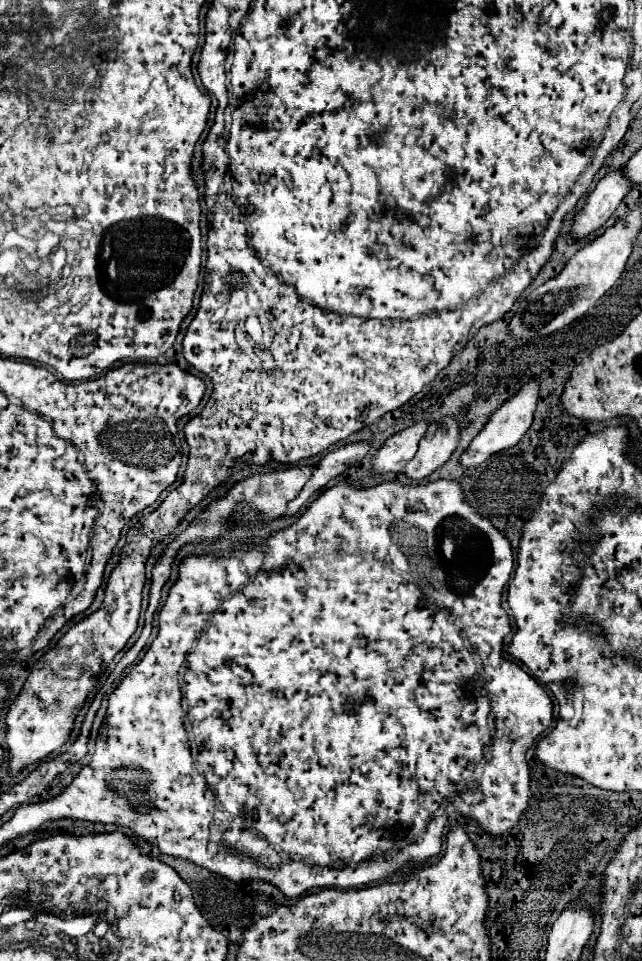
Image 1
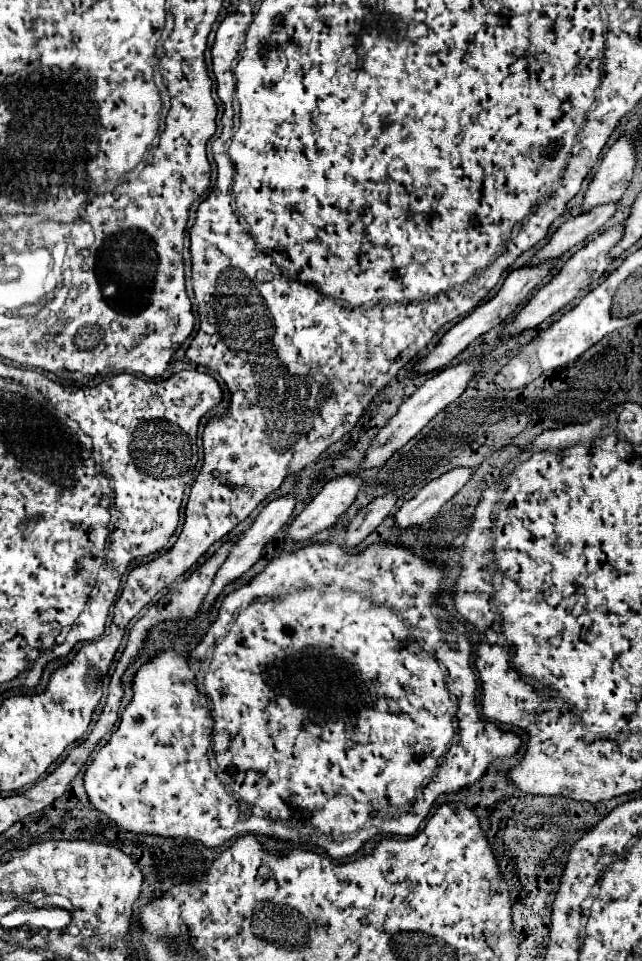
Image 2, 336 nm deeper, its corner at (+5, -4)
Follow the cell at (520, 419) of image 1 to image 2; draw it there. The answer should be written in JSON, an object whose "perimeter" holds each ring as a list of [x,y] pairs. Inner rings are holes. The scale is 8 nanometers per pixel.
{"perimeter":[[[459,467],[427,483],[411,501],[403,503],[403,507],[395,513],[397,527],[407,529],[413,525],[423,525],[469,481],[471,473],[473,469]]]}

